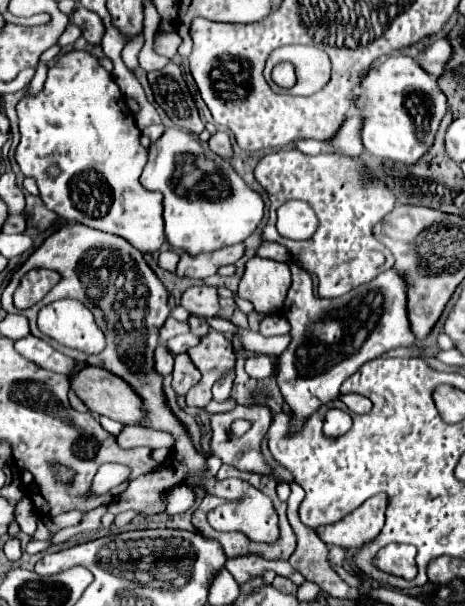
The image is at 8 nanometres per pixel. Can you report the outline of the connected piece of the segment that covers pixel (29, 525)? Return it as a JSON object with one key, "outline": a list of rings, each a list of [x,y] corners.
{"outline":[[[24,498],[24,500],[20,500],[16,504],[16,508],[18,508],[18,512],[16,512],[18,520],[16,522],[20,524],[22,532],[28,534],[28,536],[34,536],[34,532],[36,532],[36,518],[34,518],[34,506],[32,506],[32,502],[28,498]]]}

